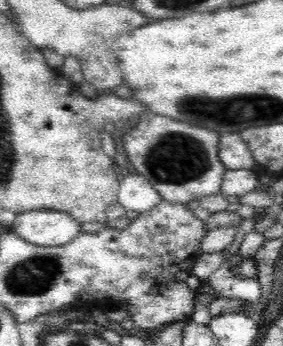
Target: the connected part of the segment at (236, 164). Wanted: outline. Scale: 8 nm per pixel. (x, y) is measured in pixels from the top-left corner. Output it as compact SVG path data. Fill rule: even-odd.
M222 133L219 146L220 162L228 170L248 169L255 164L254 157L238 133Z

